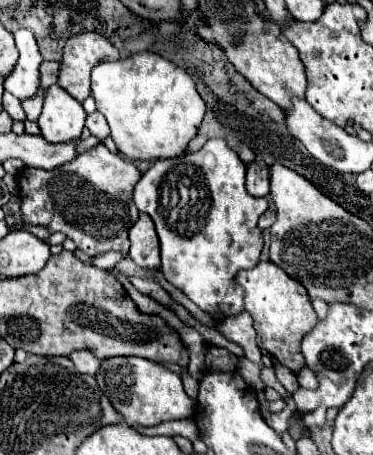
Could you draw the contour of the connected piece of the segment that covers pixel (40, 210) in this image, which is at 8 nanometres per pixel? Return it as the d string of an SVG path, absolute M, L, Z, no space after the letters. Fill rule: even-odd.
M102 143L66 165L62 167L62 173L32 167L24 169L20 177L24 221L42 225L52 233L64 233L90 257L102 255L106 251L120 251L122 255L128 255L128 229L138 219L132 191L140 181L140 171L120 155L110 153Z

